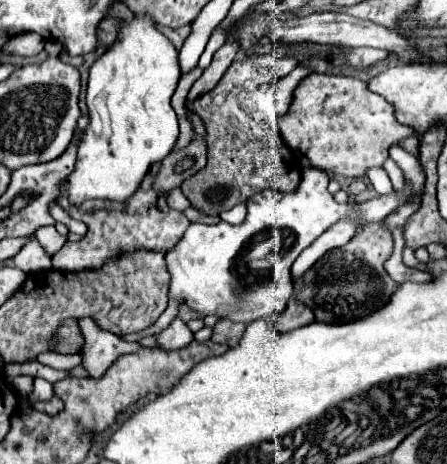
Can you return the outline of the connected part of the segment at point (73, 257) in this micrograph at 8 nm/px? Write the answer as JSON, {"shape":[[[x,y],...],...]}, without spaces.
{"shape":[[[190,114],[190,120],[194,124],[194,138],[190,142],[188,148],[180,150],[180,152],[172,152],[166,156],[166,160],[162,160],[162,172],[156,178],[154,190],[144,192],[138,190],[130,200],[128,200],[128,208],[124,212],[108,212],[108,210],[100,210],[100,212],[78,212],[78,210],[70,210],[70,216],[76,220],[86,222],[88,232],[78,242],[67,241],[52,257],[53,268],[56,270],[64,270],[77,272],[82,270],[96,270],[102,268],[106,264],[106,260],[114,258],[116,254],[132,254],[138,250],[156,250],[156,252],[170,252],[182,238],[182,234],[186,232],[186,228],[190,226],[190,220],[182,214],[172,210],[166,204],[166,196],[172,188],[180,186],[180,182],[186,176],[192,176],[194,170],[182,170],[176,172],[176,164],[190,158],[196,160],[196,170],[200,170],[206,164],[206,144],[204,144],[204,126],[200,122],[198,116]]]}

